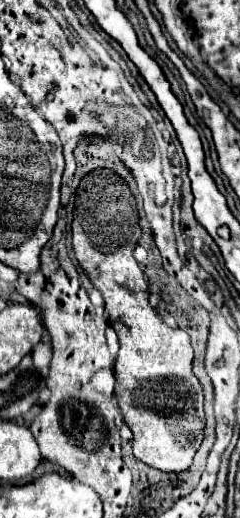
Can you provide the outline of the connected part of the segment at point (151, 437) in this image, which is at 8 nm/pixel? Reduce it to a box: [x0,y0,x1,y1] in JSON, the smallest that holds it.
[73,169,205,473]

